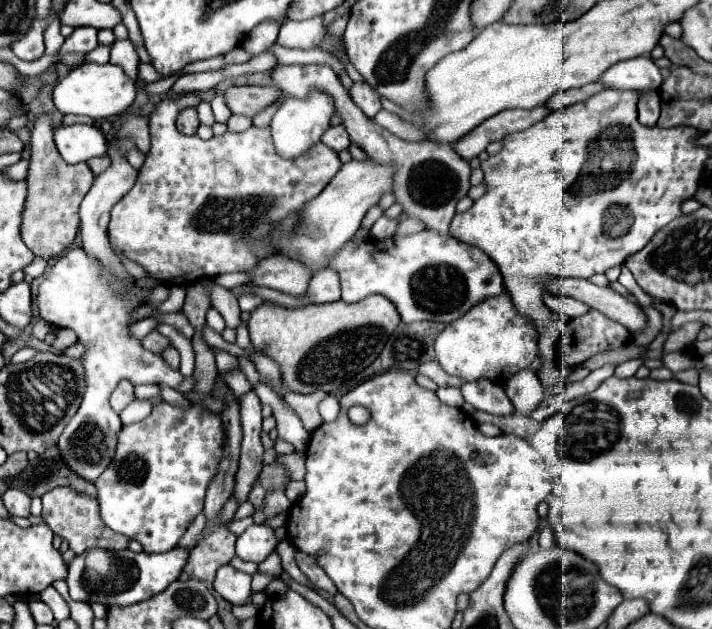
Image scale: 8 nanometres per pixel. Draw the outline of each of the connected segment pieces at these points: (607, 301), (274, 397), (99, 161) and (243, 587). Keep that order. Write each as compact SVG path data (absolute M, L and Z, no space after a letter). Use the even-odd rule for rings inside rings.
M570 278L570 280L550 280L546 292L566 292L572 298L586 302L590 308L602 312L610 320L622 324L628 332L640 332L646 328L644 310L638 304L614 292L612 288L600 288L588 280Z
M259 383L254 392L258 394L258 398L268 404L272 408L272 414L276 418L276 428L278 428L278 436L292 442L296 450L304 450L308 444L310 434L304 430L300 418L296 416L296 412L284 402L284 398L280 398L274 390L270 390L266 384Z
M98 156L98 158L90 158L90 160L86 160L86 164L88 164L90 170L94 172L94 176L98 176L98 174L102 174L102 172L108 168L110 158L108 158L108 156Z
M226 564L216 574L214 590L222 598L226 598L230 604L246 604L250 598L250 580L252 580L252 576Z

